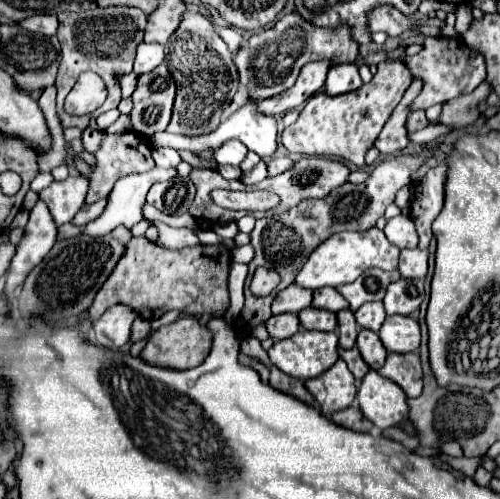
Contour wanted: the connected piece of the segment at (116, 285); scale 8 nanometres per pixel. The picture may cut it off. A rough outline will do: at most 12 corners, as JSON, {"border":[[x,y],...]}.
{"border":[[133,237],[89,319],[225,315],[229,249]]}

